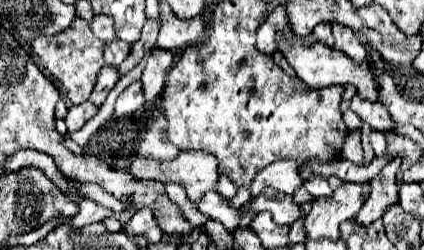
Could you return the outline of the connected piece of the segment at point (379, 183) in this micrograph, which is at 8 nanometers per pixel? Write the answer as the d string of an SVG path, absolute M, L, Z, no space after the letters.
M394 157L382 171L380 175L370 183L372 193L368 197L368 201L364 203L364 207L358 211L356 221L370 225L376 219L380 219L386 211L386 207L396 205L398 203L398 179L396 173L400 169L402 157Z

